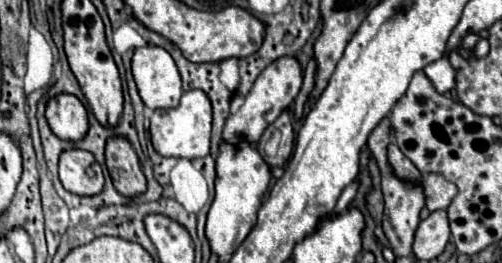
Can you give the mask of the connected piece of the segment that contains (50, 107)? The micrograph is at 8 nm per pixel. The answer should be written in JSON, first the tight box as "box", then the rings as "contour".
{"box":[47,96,87,142],"contour":[[[55,96],[47,104],[47,122],[61,140],[79,142],[87,134],[87,110],[75,96]]]}

